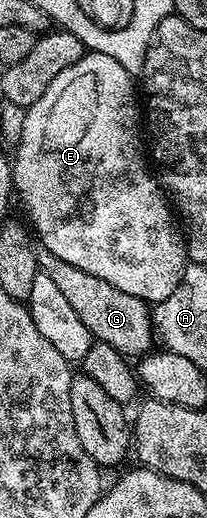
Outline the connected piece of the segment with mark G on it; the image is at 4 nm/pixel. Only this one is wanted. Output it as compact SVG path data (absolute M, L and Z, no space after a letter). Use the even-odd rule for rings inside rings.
M47 249L38 250L37 263L39 271L49 275L49 279L53 279L53 283L65 294L65 300L73 306L73 311L77 311L81 323L85 323L95 341L109 343L109 347L131 359L138 359L148 352L147 344L153 341L148 302L137 295L117 291L113 283L105 283L105 279L97 279L97 275L89 275L89 271L81 271L81 267L73 267L73 263L57 259L57 255Z

